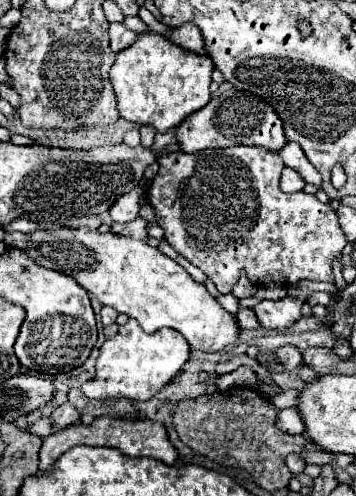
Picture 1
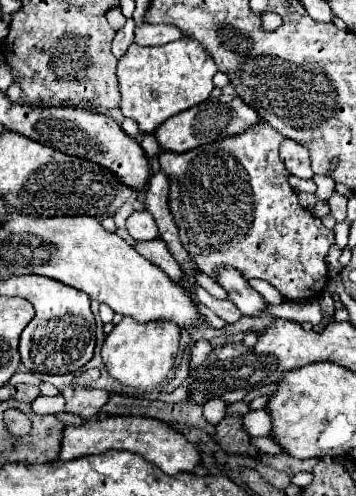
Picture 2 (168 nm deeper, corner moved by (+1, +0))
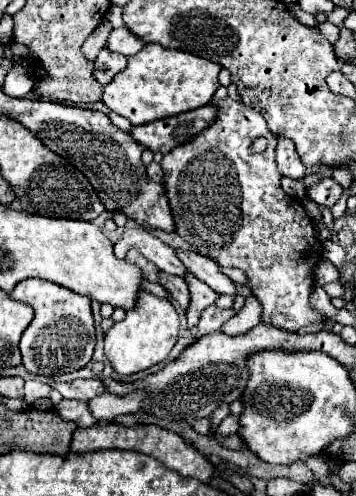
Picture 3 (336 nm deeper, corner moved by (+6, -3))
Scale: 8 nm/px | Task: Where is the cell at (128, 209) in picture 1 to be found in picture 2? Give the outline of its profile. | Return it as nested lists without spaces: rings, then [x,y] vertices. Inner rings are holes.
[[[133,211],[127,217],[125,227],[127,227],[129,235],[137,241],[149,241],[149,239],[157,237],[157,225],[149,211]]]

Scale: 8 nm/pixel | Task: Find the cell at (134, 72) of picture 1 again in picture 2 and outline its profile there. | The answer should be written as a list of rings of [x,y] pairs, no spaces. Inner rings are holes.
[[[179,39],[161,47],[141,47],[133,43],[117,65],[117,79],[121,89],[119,109],[125,117],[135,119],[141,131],[153,133],[169,117],[209,99],[215,87],[215,73],[217,65],[213,59],[209,59],[207,51],[197,41]]]

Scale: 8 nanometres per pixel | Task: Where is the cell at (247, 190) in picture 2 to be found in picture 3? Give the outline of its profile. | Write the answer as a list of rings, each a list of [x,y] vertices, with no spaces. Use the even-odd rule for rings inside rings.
[[[230,96],[216,102],[218,114],[198,136],[190,142],[176,146],[162,158],[164,188],[176,218],[176,234],[190,242],[196,252],[212,258],[220,266],[240,268],[248,276],[248,286],[262,304],[262,322],[278,330],[298,332],[308,324],[326,322],[326,316],[314,310],[308,302],[314,286],[314,268],[320,260],[322,244],[316,238],[314,222],[306,214],[300,200],[288,196],[280,186],[280,170],[276,168],[274,148],[276,136],[268,130],[260,112],[252,106],[232,100]],[[256,138],[268,138],[262,154],[250,152]]]

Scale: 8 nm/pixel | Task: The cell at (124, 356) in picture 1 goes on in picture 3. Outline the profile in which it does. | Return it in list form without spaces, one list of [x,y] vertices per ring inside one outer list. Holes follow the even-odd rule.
[[[142,290],[136,298],[136,306],[126,312],[126,318],[122,322],[116,322],[106,332],[104,350],[106,350],[106,356],[112,362],[114,370],[120,376],[130,376],[130,374],[136,374],[140,370],[146,370],[146,368],[166,360],[168,352],[174,348],[178,334],[180,334],[178,324],[180,324],[178,312],[174,310],[174,306],[168,300]]]

